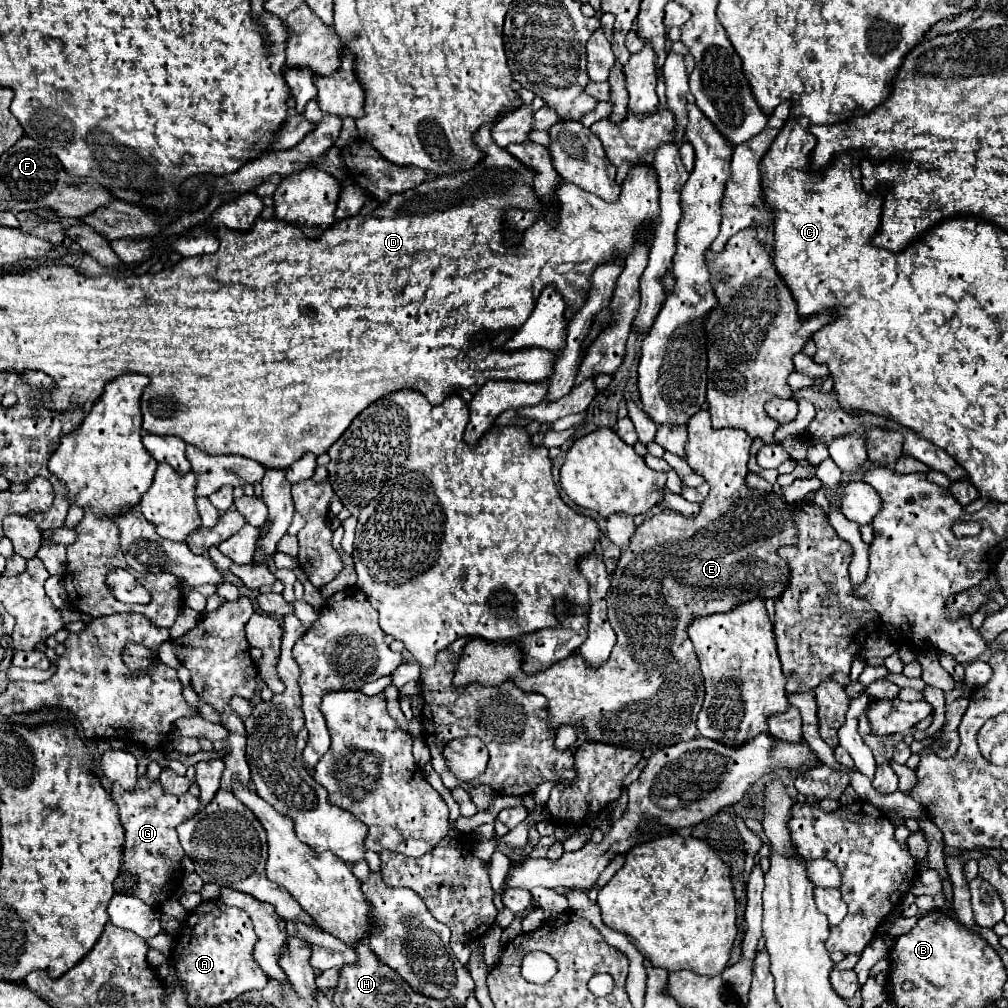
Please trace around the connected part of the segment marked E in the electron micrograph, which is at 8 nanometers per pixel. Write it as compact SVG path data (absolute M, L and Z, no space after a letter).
M700 411L698 415L694 415L690 421L688 421L688 441L686 441L686 459L688 459L688 465L706 479L706 483L710 485L710 493L708 497L700 503L700 513L694 517L694 519L686 519L682 517L680 513L674 513L674 511L660 511L658 515L654 517L648 517L644 519L644 523L634 531L632 539L630 539L630 545L628 549L620 555L618 559L618 565L612 573L612 585L608 589L608 619L610 619L610 625L614 627L614 633L618 637L612 653L610 653L610 659L598 667L592 667L588 665L578 653L572 653L568 659L562 659L558 663L554 663L552 667L544 669L544 671L538 671L534 675L526 675L522 671L522 651L520 651L520 643L512 641L512 643L492 643L492 641L486 641L482 637L474 637L470 639L466 645L464 645L464 655L460 657L458 661L458 667L454 671L454 679L452 679L452 685L454 687L466 687L470 683L480 683L480 685L502 685L504 681L512 679L516 687L522 687L524 691L532 691L532 693L540 693L548 699L548 723L552 725L552 729L556 731L558 727L562 725L572 725L574 729L584 729L586 731L586 739L588 741L598 741L598 743L610 743L610 745L618 745L618 747L628 747L628 749L638 749L638 751L644 751L644 745L646 747L670 747L670 745L676 745L680 741L690 741L694 737L698 737L698 729L696 729L696 715L698 711L702 709L702 701L704 701L704 677L700 673L700 663L698 663L698 657L694 653L694 645L686 633L690 621L694 617L706 617L706 615L712 615L712 613L726 613L730 609L734 609L734 605L740 605L740 603L746 603L746 601L752 601L754 597L760 597L760 599L772 599L776 601L778 597L782 597L788 581L790 581L790 571L788 571L788 565L786 561L782 561L782 557L778 555L778 549L784 547L784 545L796 545L798 543L798 531L794 529L794 505L792 503L786 503L784 497L776 497L774 493L764 493L764 491L758 491L758 489L752 489L746 485L746 473L748 473L748 459L750 459L750 445L752 445L752 439L746 431L738 431L738 429L712 429L710 425L710 413L708 411Z

